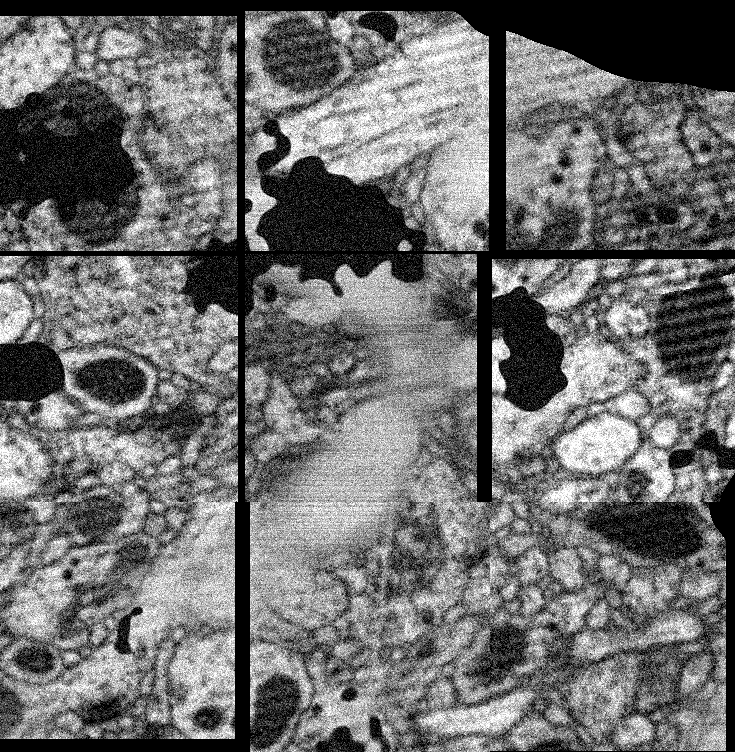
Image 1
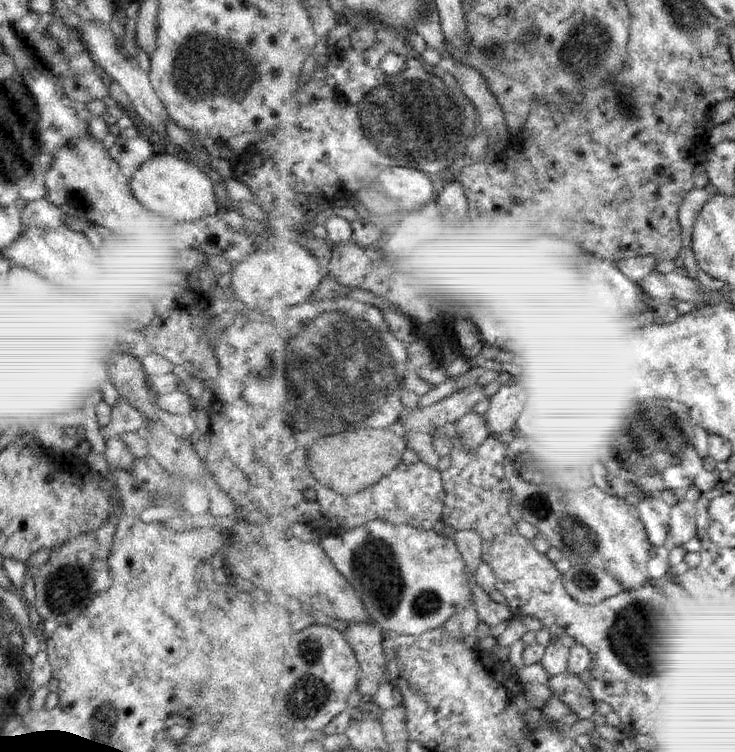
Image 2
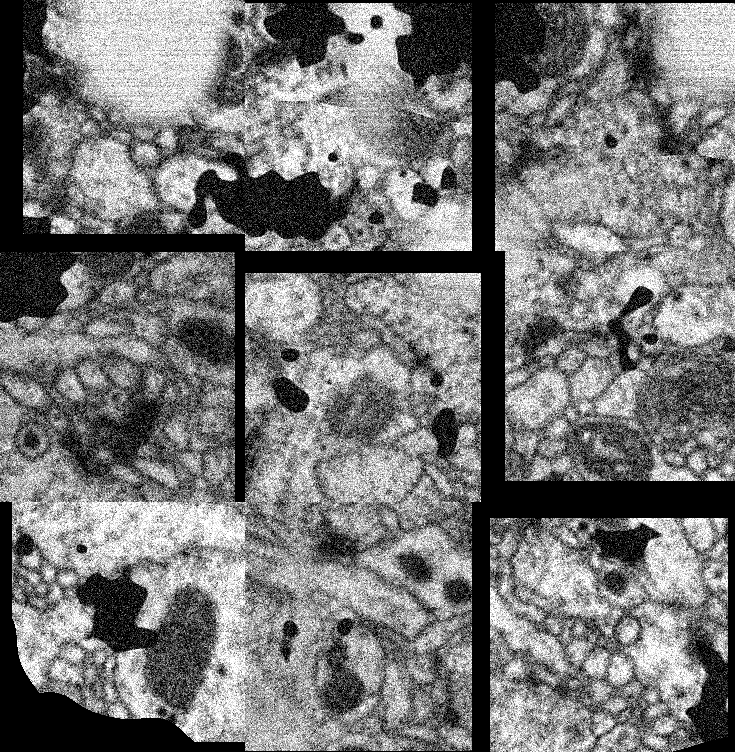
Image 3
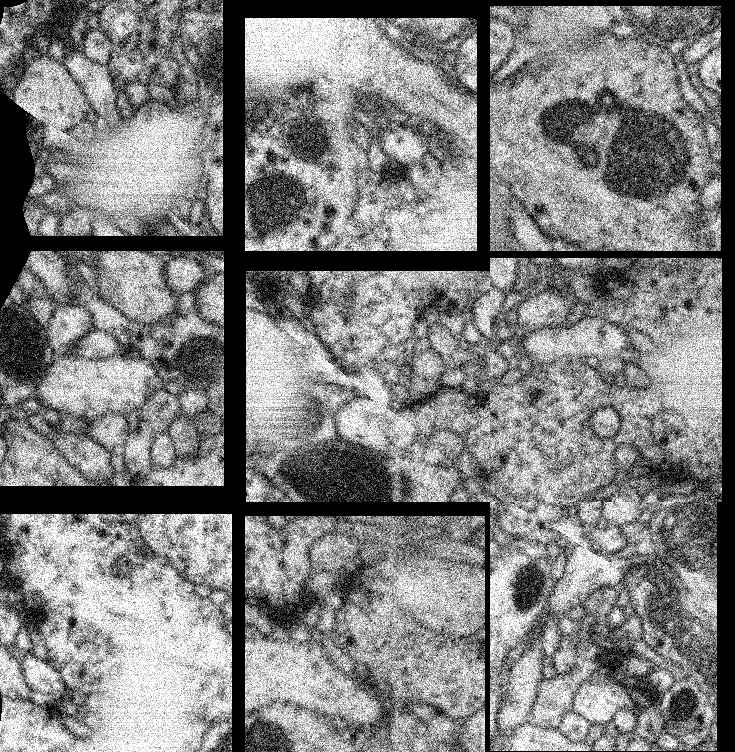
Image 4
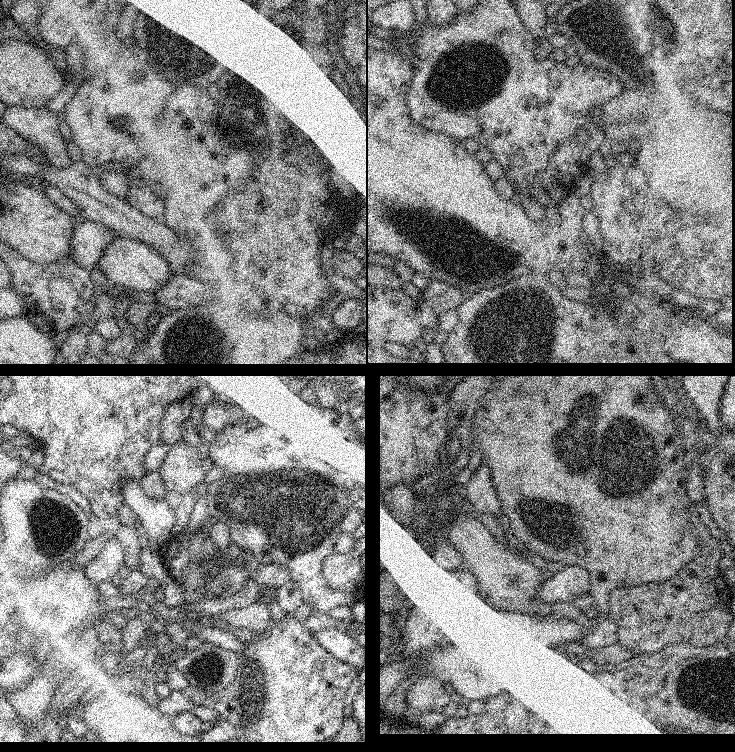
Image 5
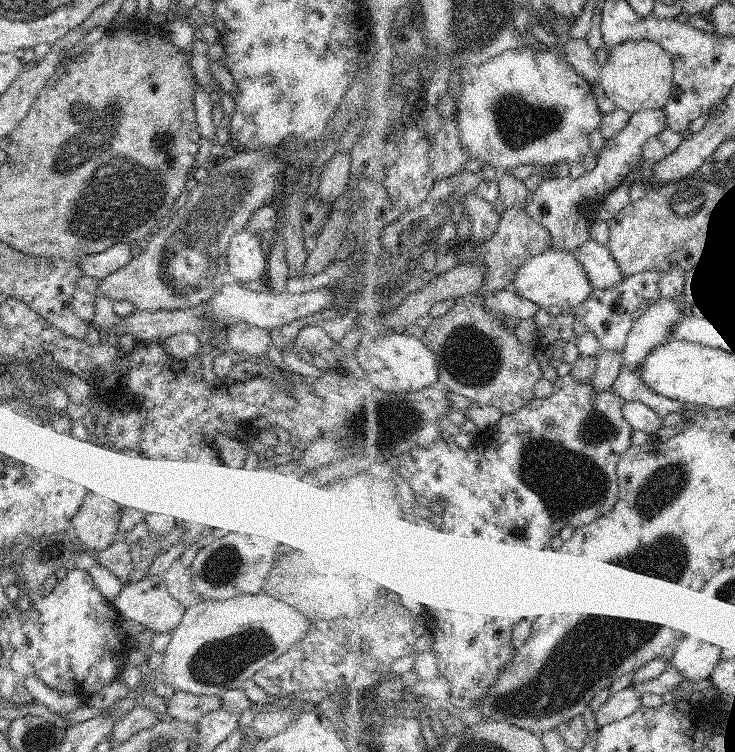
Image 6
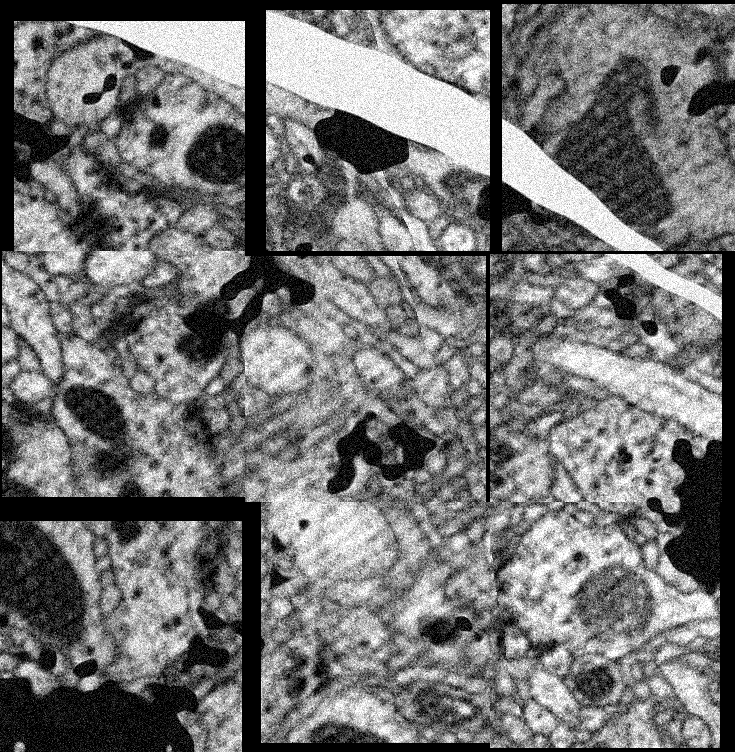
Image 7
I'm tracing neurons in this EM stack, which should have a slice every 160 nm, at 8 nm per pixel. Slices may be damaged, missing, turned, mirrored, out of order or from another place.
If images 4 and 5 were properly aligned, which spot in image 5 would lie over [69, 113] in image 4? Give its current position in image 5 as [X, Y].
[26, 95]

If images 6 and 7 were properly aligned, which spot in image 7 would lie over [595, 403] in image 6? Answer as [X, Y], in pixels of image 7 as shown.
[89, 376]

